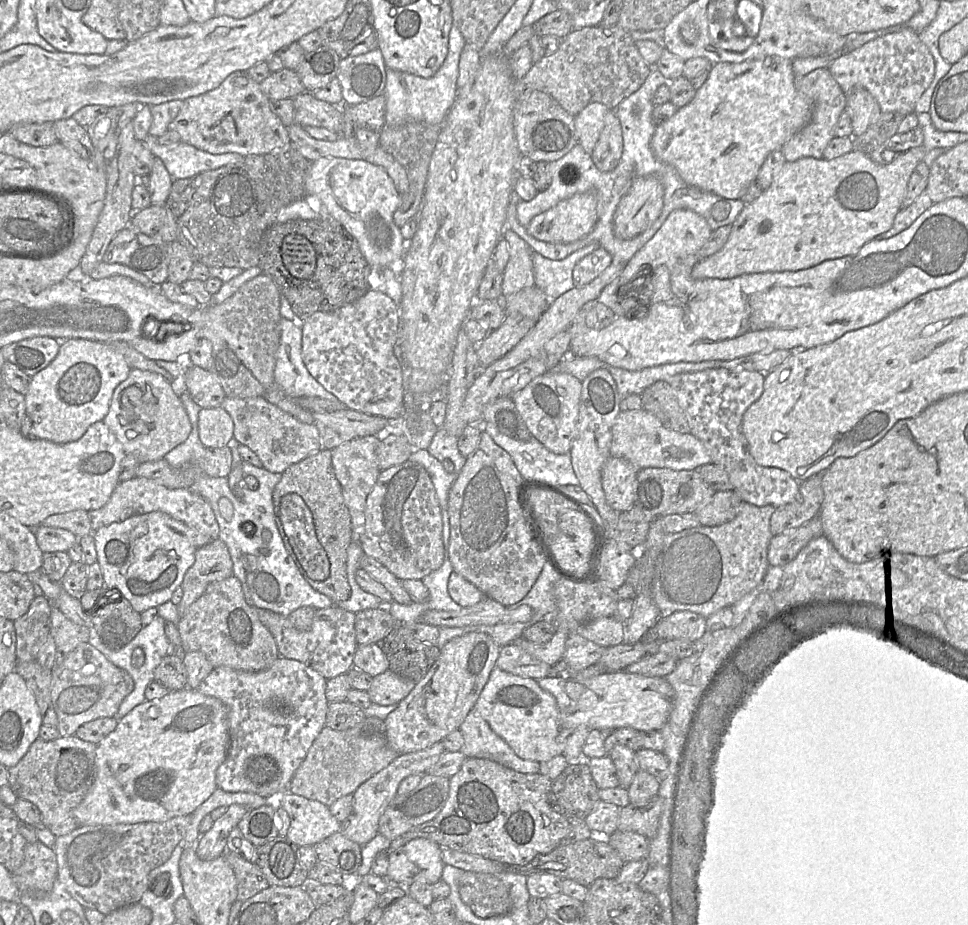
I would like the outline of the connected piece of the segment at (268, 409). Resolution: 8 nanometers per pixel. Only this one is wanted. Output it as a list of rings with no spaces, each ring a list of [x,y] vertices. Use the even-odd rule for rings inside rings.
[[[264,396],[253,398],[226,397],[221,408],[233,420],[233,443],[243,444],[251,449],[259,457],[262,467],[267,471],[282,474],[289,466],[322,449],[321,438],[315,423],[306,424],[299,421],[269,402]]]

